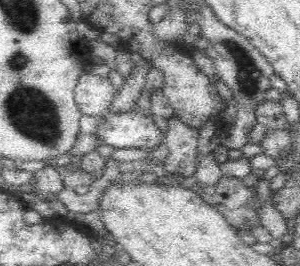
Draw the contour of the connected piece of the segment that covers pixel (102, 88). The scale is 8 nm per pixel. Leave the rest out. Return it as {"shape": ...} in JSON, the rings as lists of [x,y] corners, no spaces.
{"shape":[[[93,70],[82,71],[72,89],[73,101],[81,115],[96,116],[111,105],[116,94],[109,78]]]}

